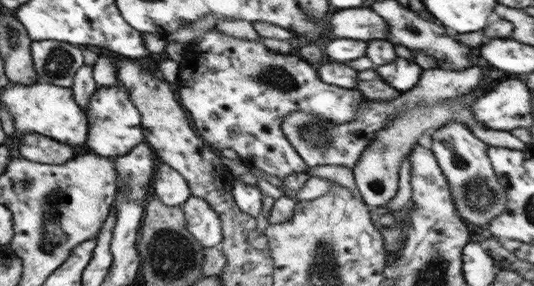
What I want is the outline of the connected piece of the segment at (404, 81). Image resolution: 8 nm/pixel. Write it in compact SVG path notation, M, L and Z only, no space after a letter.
M396 57L392 62L376 66L374 69L379 72L382 82L386 82L401 94L418 85L423 71L418 63L401 57Z

